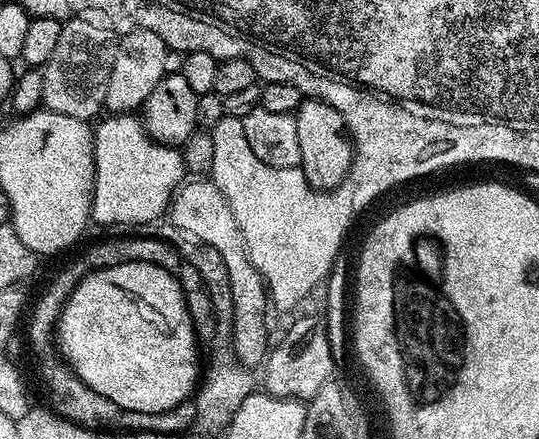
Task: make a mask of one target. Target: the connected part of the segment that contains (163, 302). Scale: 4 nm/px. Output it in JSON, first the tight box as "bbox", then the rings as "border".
{"bbox":[56,262,200,416],"border":[[[125,262],[115,266],[104,266],[100,270],[93,270],[88,276],[79,277],[75,290],[71,292],[65,304],[63,304],[62,314],[58,318],[56,346],[64,362],[71,367],[79,381],[87,385],[93,392],[98,392],[100,396],[104,396],[105,399],[112,400],[112,403],[118,404],[120,408],[130,410],[132,414],[140,413],[143,416],[164,414],[170,409],[185,403],[190,398],[189,394],[193,392],[194,385],[199,385],[200,382],[200,366],[198,370],[200,339],[194,332],[193,322],[189,316],[185,296],[182,294],[181,284],[171,271],[156,264]]]}

